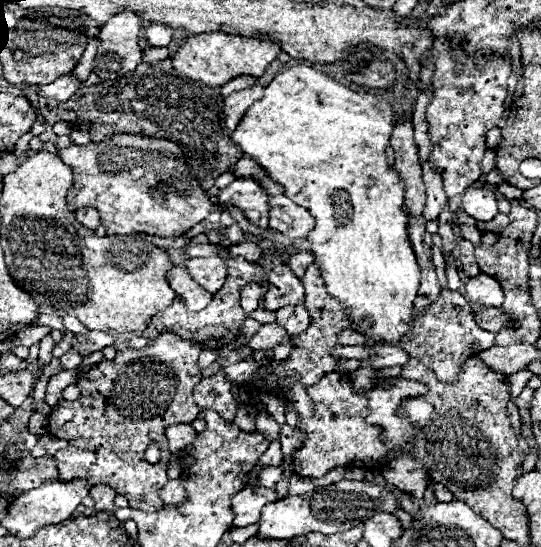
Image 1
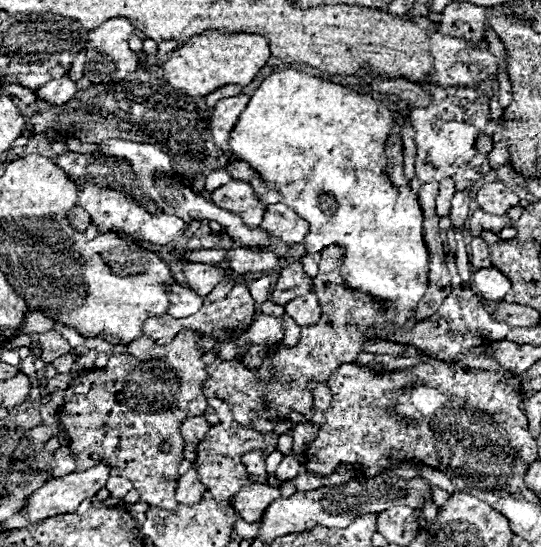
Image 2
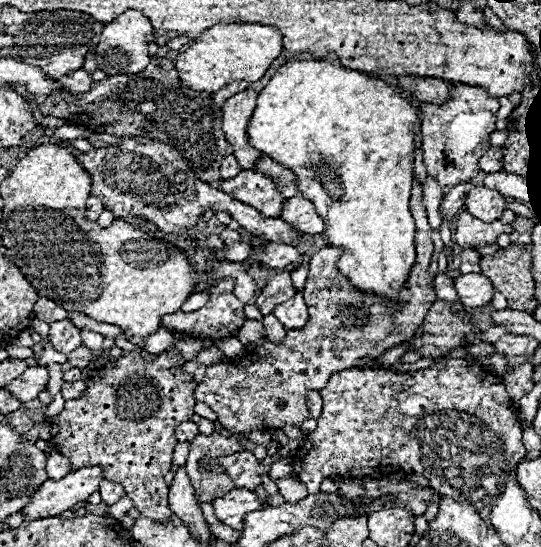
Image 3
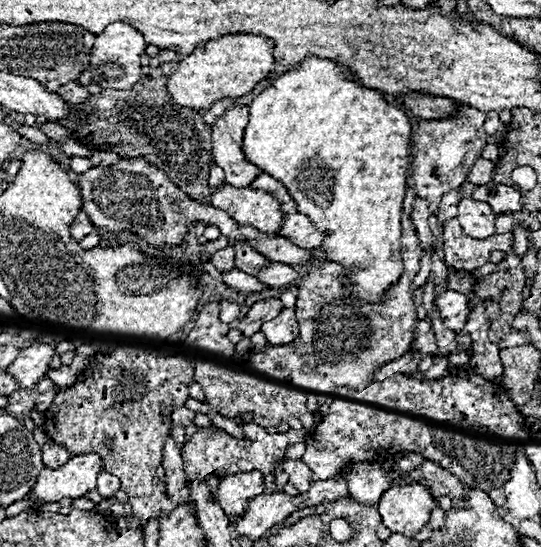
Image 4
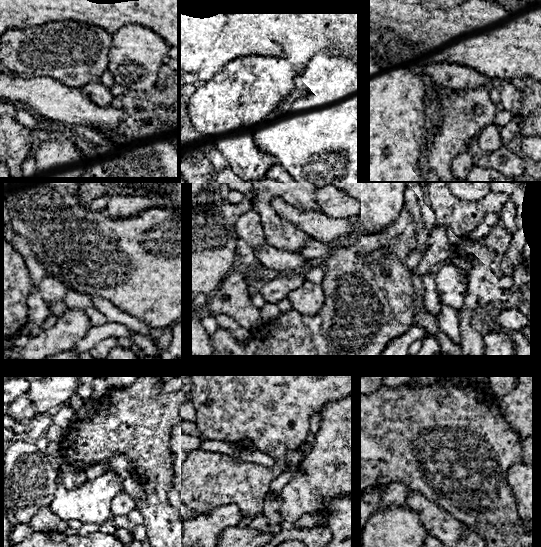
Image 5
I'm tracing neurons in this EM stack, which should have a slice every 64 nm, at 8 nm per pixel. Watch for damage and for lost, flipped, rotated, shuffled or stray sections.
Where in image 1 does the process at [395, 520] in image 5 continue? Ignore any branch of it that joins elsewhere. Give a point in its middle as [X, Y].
[383, 531]

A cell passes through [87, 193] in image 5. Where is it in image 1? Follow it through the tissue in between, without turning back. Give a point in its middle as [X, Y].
[90, 217]

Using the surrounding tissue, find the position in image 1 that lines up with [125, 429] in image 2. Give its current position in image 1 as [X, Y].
[114, 435]

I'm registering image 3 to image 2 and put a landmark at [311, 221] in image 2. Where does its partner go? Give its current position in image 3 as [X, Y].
[322, 215]

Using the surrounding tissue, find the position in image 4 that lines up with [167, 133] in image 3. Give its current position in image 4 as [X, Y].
[156, 149]

